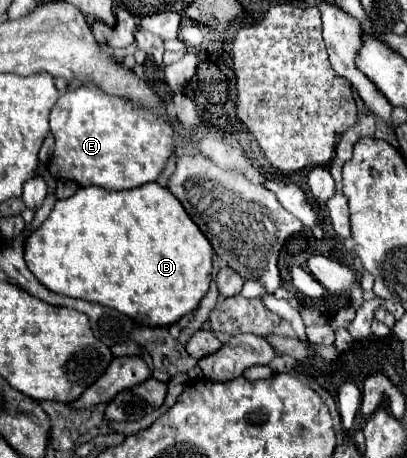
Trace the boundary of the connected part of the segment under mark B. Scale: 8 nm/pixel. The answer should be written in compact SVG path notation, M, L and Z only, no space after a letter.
M148 182L148 184L142 184L138 188L132 188L132 190L118 190L118 192L112 192L112 190L104 190L104 188L96 188L96 186L86 186L86 188L80 188L74 196L66 198L66 200L58 200L54 210L50 212L50 216L44 220L44 224L34 230L26 244L24 244L24 258L26 258L26 264L28 268L32 270L32 274L46 286L50 288L52 292L58 292L58 294L64 294L64 296L72 296L72 298L82 298L82 300L90 300L90 302L96 302L96 304L102 304L102 306L108 306L108 308L116 308L120 312L124 312L126 316L132 316L132 320L144 324L144 326L170 326L174 322L178 322L182 316L194 312L200 304L200 300L206 296L208 292L208 286L210 286L210 280L212 280L212 256L214 256L214 250L212 246L208 244L208 238L200 232L200 228L192 222L192 218L186 214L186 210L182 208L182 204L160 184L156 182Z

